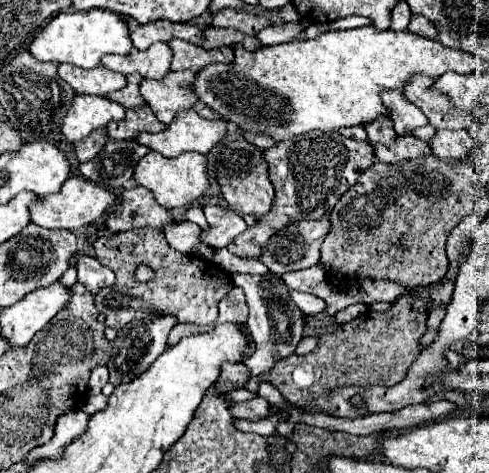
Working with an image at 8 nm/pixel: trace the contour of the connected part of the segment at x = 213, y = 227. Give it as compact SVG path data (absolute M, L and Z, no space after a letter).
M208 204L204 206L204 216L210 224L210 230L202 232L200 240L214 248L226 248L238 234L242 234L248 228L244 218L230 208Z

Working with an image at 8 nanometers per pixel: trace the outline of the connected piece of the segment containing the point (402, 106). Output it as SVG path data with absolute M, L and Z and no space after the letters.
M400 90L384 92L382 102L390 108L390 118L394 122L394 130L398 132L398 136L412 134L412 130L430 124L428 118L422 114L422 110L418 110L418 106L408 102Z

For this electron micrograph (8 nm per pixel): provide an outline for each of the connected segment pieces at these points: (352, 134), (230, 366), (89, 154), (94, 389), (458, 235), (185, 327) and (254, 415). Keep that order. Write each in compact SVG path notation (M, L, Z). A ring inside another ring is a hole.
M364 126L344 127L339 130L342 136L352 138L352 140L367 141L368 136Z
M242 358L240 362L224 362L222 364L222 372L220 372L220 380L230 382L232 390L240 390L246 388L248 380L250 380L250 370L244 364L246 358Z
M106 128L94 130L86 140L74 144L76 154L78 154L78 160L80 160L80 162L90 162L90 158L96 158L96 156L102 152L102 146L104 146L108 140L110 140L110 136L106 134Z
M96 366L92 370L92 376L90 376L90 394L100 394L102 386L106 382L108 382L108 370L106 370L106 366Z
M470 218L462 224L458 224L450 238L448 238L448 258L450 258L450 266L448 266L448 274L446 280L454 282L458 276L460 266L466 262L466 258L470 256L472 250L472 236L470 236Z
M178 322L172 330L170 330L170 336L168 336L167 343L172 346L172 344L178 344L184 336L192 336L192 334L202 334L202 332L210 332L212 326L196 326L196 324L182 324Z
M257 396L249 401L234 403L231 412L235 418L257 421L266 417L269 406L264 398Z

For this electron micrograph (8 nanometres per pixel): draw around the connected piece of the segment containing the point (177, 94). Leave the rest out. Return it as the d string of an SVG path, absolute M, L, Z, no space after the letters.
M194 70L168 72L164 80L144 80L140 84L140 94L146 98L146 104L154 110L160 122L170 124L178 110L194 108L198 94L194 94Z

